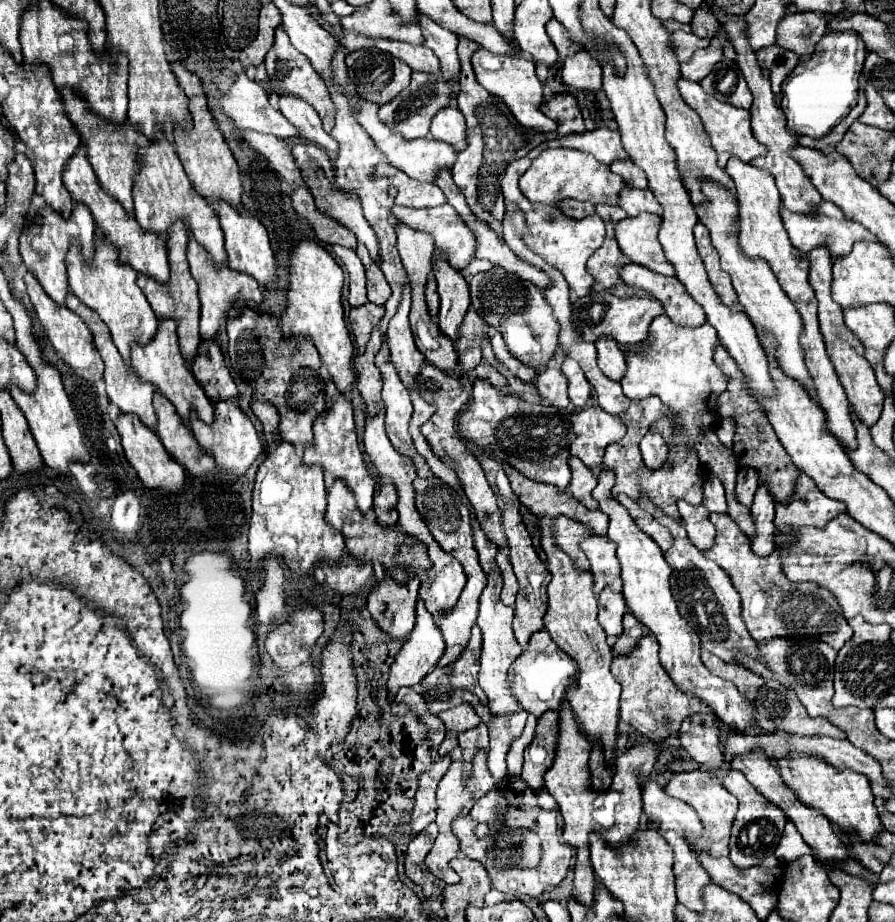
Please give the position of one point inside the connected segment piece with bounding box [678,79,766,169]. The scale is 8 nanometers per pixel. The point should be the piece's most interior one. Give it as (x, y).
(729, 127)

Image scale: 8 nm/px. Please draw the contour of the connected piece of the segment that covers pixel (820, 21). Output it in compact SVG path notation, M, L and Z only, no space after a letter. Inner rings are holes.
M804 11L804 13L790 13L778 25L776 45L796 55L812 55L814 47L820 39L820 29L826 29L824 15Z

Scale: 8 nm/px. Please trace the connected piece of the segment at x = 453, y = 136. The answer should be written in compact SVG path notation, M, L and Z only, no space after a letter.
M444 107L434 115L430 133L434 139L450 143L456 151L466 149L466 123L456 107Z

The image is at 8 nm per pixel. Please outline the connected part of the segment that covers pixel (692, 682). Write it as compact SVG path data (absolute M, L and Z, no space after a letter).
M600 471L598 485L592 491L592 497L600 503L600 511L604 511L610 517L608 525L608 537L618 545L616 557L622 565L622 581L624 581L624 597L638 621L642 621L658 639L660 643L660 661L668 675L674 679L680 691L696 695L700 701L706 703L710 711L722 723L736 727L738 731L750 731L754 727L752 717L752 703L742 697L742 693L726 679L720 679L712 675L700 661L700 637L698 633L682 619L678 613L676 601L670 591L670 565L664 561L664 553L660 547L642 531L636 527L634 519L630 519L630 513L614 499L612 495L614 487L614 473Z

